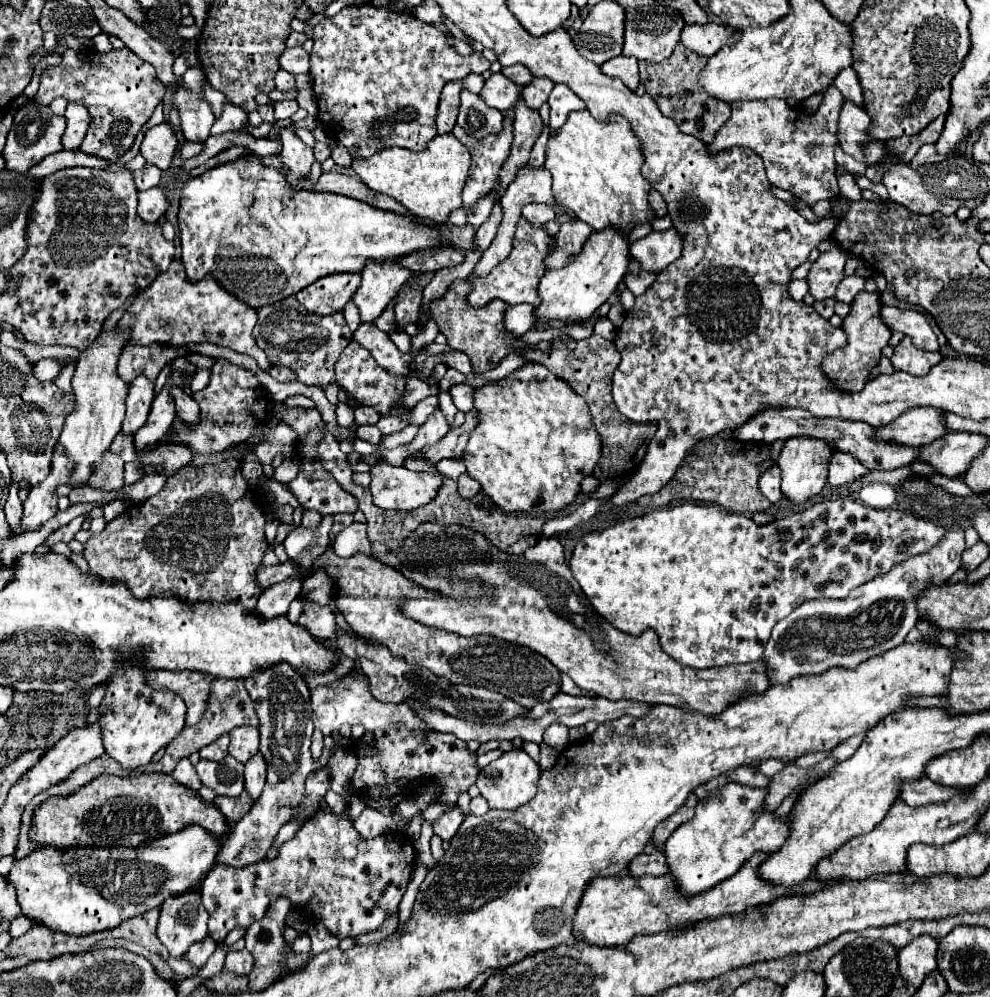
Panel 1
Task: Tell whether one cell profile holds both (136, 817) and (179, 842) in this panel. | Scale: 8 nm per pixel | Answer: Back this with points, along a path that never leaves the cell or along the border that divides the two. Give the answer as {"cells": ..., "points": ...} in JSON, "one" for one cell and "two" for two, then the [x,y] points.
{"cells":"two","points":[[135,849],[139,848],[139,845],[148,843],[153,839],[164,837],[169,833],[179,832],[185,825],[195,824],[202,826]]}

